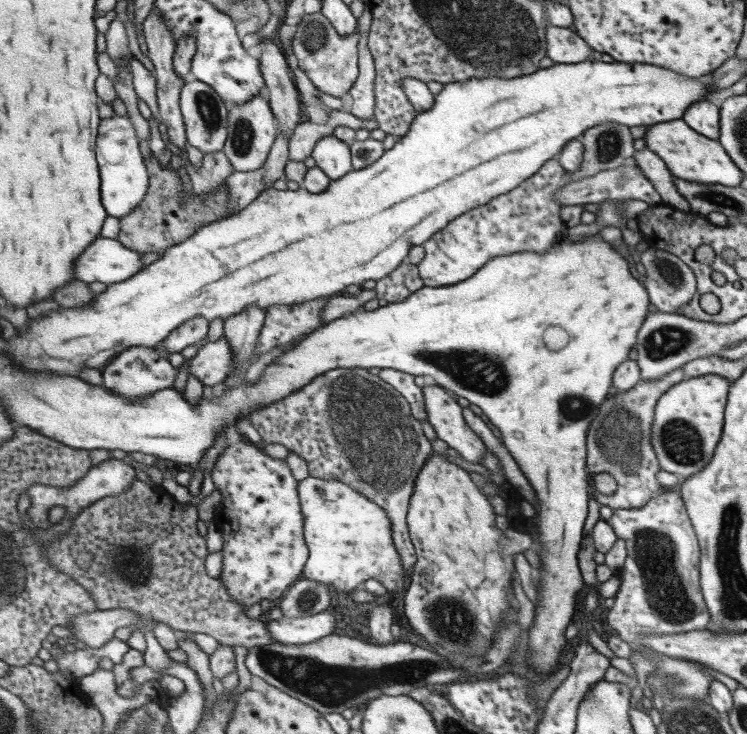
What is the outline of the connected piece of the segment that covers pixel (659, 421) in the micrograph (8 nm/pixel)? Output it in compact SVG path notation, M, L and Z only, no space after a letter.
M713 374L681 380L668 388L655 402L653 423L649 433L651 448L660 470L684 479L709 462L721 436L730 381Z

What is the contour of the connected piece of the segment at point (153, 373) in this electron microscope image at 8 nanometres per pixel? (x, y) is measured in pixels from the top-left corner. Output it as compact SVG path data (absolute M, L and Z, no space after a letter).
M133 347L121 353L117 358L104 367L102 372L103 386L112 389L117 394L129 399L145 399L157 391L172 386L173 368L169 360L161 358L153 347Z

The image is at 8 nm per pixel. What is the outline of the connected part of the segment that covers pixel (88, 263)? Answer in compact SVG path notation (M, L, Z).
M101 236L76 260L75 276L85 283L113 285L133 279L145 267L137 249Z

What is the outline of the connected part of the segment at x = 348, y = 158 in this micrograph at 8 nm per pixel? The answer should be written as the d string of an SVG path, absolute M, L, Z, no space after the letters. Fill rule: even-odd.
M331 134L321 138L314 148L312 157L317 162L316 166L323 168L333 181L354 170L350 144Z

